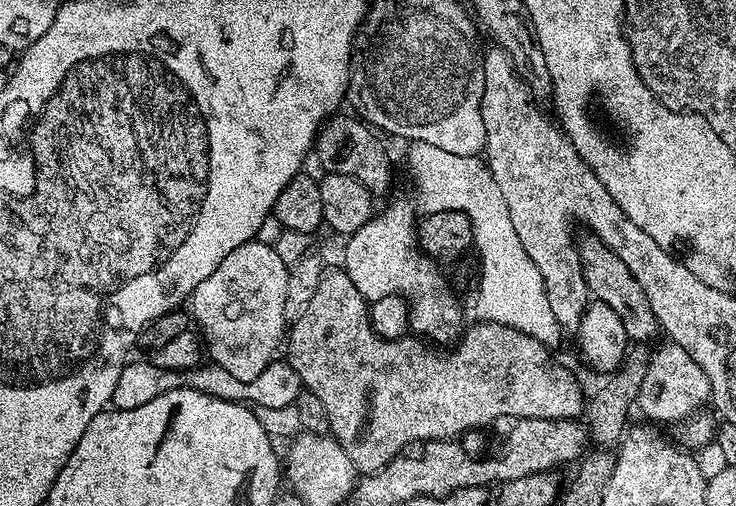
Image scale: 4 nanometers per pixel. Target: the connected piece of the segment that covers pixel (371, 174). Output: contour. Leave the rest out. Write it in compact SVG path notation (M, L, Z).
M333 114L324 121L316 133L314 160L321 164L324 172L341 172L366 186L373 194L384 192L392 184L392 164L381 137L365 121L355 115Z

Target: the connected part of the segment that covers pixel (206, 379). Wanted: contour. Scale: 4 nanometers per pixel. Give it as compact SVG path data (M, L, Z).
M276 358L268 364L262 373L258 374L250 383L244 383L234 374L227 372L222 366L211 362L201 363L186 371L174 371L169 368L158 367L155 361L135 360L124 365L122 374L118 376L117 385L114 386L112 403L114 410L132 410L158 398L159 394L170 390L186 388L198 390L199 393L210 397L221 398L222 401L238 401L253 404L255 407L266 409L281 409L282 406L294 404L299 392L304 388L297 371L286 360Z

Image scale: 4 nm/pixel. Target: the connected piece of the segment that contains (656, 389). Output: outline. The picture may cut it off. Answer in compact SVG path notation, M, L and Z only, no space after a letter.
M671 342L657 347L652 354L646 378L642 381L638 408L641 408L652 420L661 420L668 424L671 420L684 422L693 414L699 413L709 403L712 391L706 374L702 374L702 366L682 350L682 346Z

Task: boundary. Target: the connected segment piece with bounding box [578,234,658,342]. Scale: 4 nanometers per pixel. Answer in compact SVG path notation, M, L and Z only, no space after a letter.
M591 234L585 237L584 241L582 239L579 241L578 247L582 274L589 293L597 301L605 303L610 310L614 310L614 313L621 319L629 341L654 341L656 332L658 336L656 315L654 310L650 310L650 298L646 298L642 286L638 286L638 278L630 274L630 268L618 258L618 254L614 254L614 250L607 248L601 240Z

